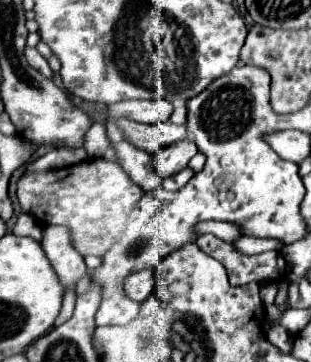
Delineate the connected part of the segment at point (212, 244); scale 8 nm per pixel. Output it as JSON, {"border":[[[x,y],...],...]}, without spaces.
{"border":[[[204,233],[198,235],[196,243],[202,247],[204,253],[218,259],[230,277],[232,285],[246,285],[252,281],[276,281],[282,279],[286,273],[286,259],[280,251],[266,251],[260,255],[242,255],[230,243]]]}

